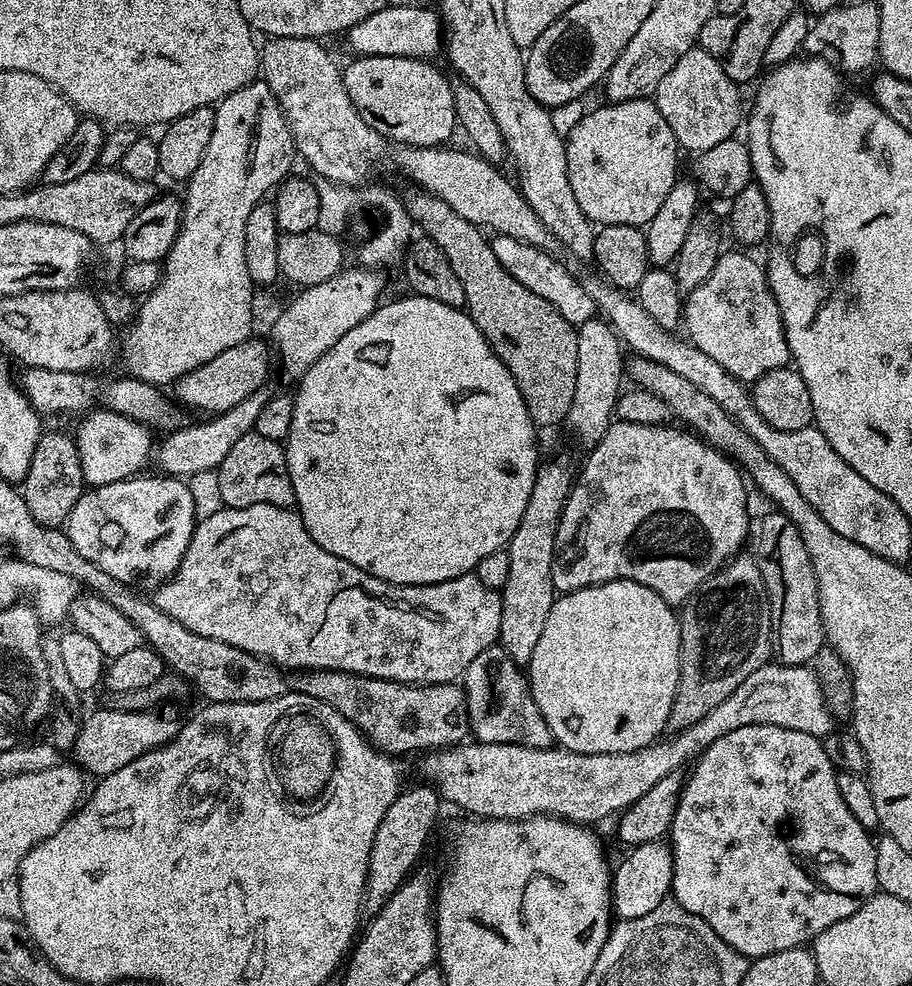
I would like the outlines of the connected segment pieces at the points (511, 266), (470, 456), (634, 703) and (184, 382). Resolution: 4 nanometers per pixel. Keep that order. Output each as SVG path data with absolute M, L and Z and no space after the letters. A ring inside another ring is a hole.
M499 234L493 235L490 243L498 262L502 262L502 266L506 266L506 270L510 270L510 274L514 274L514 278L518 278L522 286L526 286L526 290L534 290L538 298L546 298L546 302L550 302L550 306L554 306L554 310L558 310L558 314L566 318L566 322L579 326L597 315L596 303L590 298L590 294L586 294L583 283L578 276L576 280L575 274L562 261L556 260L560 258L553 253L543 252L526 242L518 242L518 238Z
M407 295L389 304L381 303L370 318L358 322L350 334L342 334L342 338L338 338L338 342L334 342L334 346L330 346L330 350L326 350L310 370L306 370L298 382L297 388L300 389L292 396L294 418L290 421L284 453L290 482L294 486L295 511L300 513L310 538L314 538L322 550L330 550L330 554L358 566L358 570L366 570L366 574L391 584L433 584L475 573L478 562L482 562L486 554L507 549L534 490L538 429L526 410L526 402L522 402L522 394L510 370L502 366L467 311L442 306L442 302L430 298Z
M611 580L605 584L595 584L582 590L565 592L557 595L550 606L550 615L546 617L546 626L542 626L542 634L538 638L538 646L534 646L534 654L526 665L526 675L532 685L532 697L546 718L546 726L552 732L553 741L559 747L570 752L582 754L610 754L611 752L633 752L654 744L661 739L662 733L668 728L670 706L674 702L674 694L678 690L680 677L680 622L673 605L668 604L650 586L642 586L633 580Z
M249 338L238 346L222 350L222 354L210 358L210 362L190 370L181 380L175 381L175 399L185 409L193 408L196 412L208 412L204 414L219 414L238 406L238 402L261 391L268 380L268 371L274 368L274 360L270 355L269 345L265 341L264 345L262 341L256 339Z

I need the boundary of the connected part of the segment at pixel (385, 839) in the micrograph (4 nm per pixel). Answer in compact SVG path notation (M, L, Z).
M420 782L417 788L405 787L392 805L382 814L382 822L378 822L378 834L374 834L374 842L370 846L370 862L368 863L368 881L364 887L363 911L375 914L394 894L398 886L413 873L420 855L424 852L424 843L436 824L436 815L440 812L442 801L435 787Z

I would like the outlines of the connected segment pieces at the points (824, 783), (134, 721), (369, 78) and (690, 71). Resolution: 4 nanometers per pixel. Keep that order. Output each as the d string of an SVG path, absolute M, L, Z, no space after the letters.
M759 724L758 726L742 726L738 730L730 730L730 734L722 734L709 748L700 753L691 765L692 773L687 773L684 788L680 791L680 801L672 819L670 843L674 858L674 878L672 879L671 899L680 904L690 914L702 918L738 954L746 958L769 956L782 950L799 948L807 945L826 926L834 926L834 922L842 922L842 918L850 918L854 910L861 908L871 896L876 895L876 845L869 829L863 828L850 814L846 802L842 802L842 794L838 794L838 769L826 758L821 737L802 734L802 730L786 730L782 726Z
M105 706L90 713L85 720L83 718L79 721L77 742L71 750L71 755L76 756L75 763L89 777L103 778L114 774L114 770L122 770L126 762L134 762L134 758L160 747L161 744L169 744L180 733L182 716L168 708L171 707L164 706L159 710L146 712L127 712Z
M362 56L353 59L349 68L343 69L346 94L362 114L362 118L376 133L396 146L434 148L449 143L452 131L457 131L456 96L452 84L428 60L415 60L401 56Z
M697 46L682 54L682 58L674 62L674 70L658 82L654 103L662 118L670 122L677 145L699 154L737 135L736 127L742 124L740 92L720 63L705 48Z

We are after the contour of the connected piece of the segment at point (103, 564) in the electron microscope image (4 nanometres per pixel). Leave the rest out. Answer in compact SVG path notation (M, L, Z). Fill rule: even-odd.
M137 474L128 480L89 487L80 495L78 502L74 502L74 510L70 510L66 525L74 550L78 550L86 562L94 562L94 566L106 570L110 578L129 586L139 586L140 583L159 586L169 580L178 570L198 523L194 498L183 479L167 474L148 475Z

